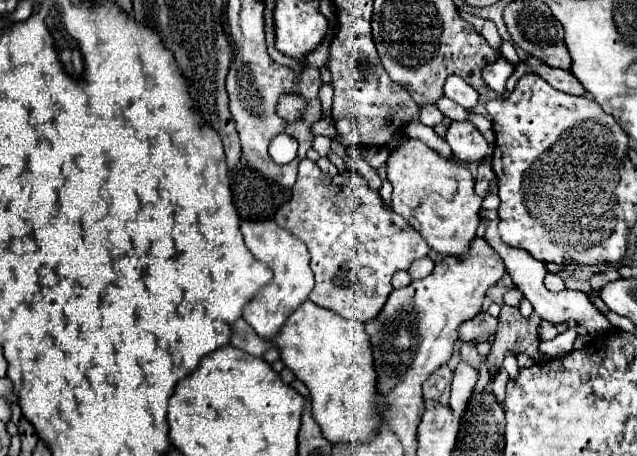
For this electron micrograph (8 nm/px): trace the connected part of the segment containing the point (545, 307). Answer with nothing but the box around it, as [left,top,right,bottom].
[480,209,612,337]

